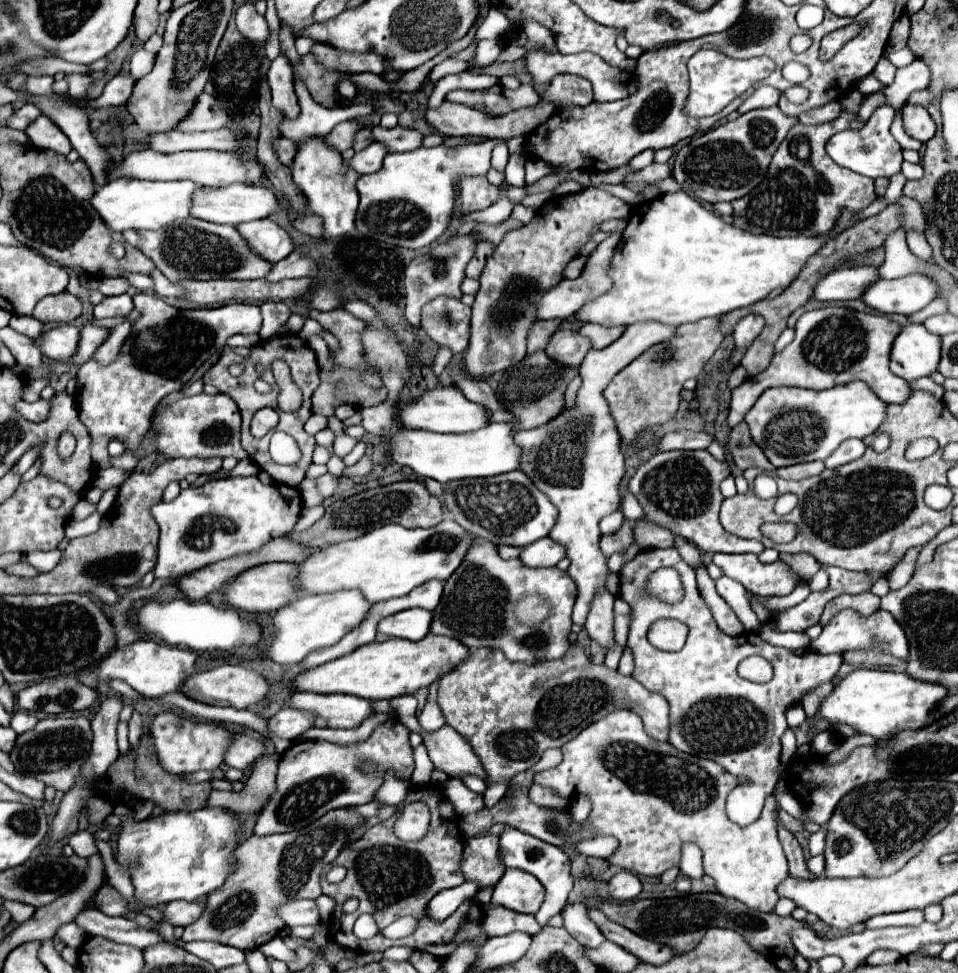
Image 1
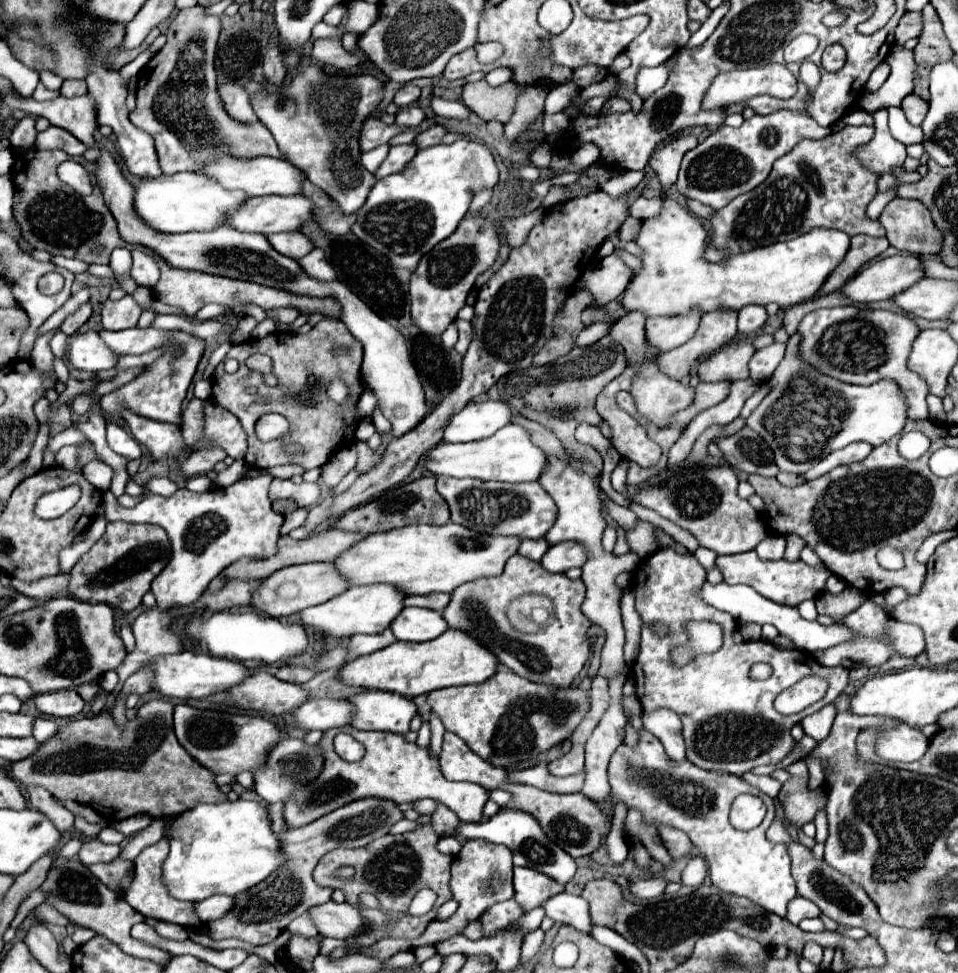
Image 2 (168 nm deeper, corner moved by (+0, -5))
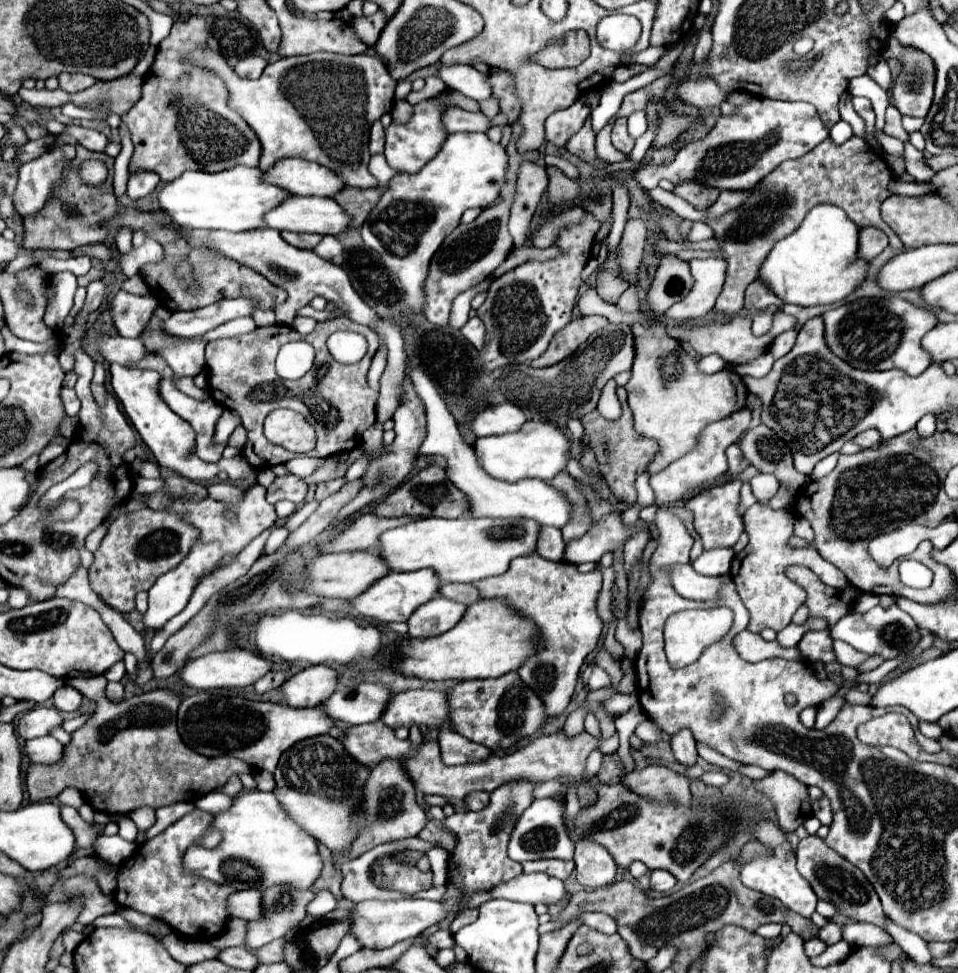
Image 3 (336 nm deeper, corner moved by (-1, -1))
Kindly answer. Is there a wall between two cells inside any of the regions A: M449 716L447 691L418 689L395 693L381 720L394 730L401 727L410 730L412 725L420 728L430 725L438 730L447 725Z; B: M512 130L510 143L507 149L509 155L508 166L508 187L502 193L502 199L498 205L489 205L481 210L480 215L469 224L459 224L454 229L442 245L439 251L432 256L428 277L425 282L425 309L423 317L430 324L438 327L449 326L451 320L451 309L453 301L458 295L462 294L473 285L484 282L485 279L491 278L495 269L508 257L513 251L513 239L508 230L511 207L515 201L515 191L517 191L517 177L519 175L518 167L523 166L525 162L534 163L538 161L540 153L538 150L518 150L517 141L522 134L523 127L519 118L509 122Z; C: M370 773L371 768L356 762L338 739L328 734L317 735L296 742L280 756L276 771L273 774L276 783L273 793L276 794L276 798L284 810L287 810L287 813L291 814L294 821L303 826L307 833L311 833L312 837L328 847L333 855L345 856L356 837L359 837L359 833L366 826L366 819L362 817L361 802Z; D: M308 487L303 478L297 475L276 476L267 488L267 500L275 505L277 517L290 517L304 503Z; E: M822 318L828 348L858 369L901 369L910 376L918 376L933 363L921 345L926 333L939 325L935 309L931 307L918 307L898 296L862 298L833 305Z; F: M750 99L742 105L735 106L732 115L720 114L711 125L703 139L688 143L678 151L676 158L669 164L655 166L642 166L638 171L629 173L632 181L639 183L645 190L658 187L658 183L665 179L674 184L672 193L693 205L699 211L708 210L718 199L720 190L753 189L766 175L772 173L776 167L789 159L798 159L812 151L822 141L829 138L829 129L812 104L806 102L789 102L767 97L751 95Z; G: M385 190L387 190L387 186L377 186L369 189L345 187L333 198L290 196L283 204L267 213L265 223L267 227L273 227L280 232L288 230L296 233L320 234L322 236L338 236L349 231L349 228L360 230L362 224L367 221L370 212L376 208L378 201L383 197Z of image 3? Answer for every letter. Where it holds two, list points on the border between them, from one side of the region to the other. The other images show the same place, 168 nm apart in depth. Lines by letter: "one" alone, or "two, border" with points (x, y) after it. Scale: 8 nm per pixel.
A: one
B: one
C: one
D: two, border (274, 504), (278, 500), (286, 498), (298, 507)
E: one
F: two, border (674, 184), (681, 180), (694, 179), (719, 190)
G: two, border (332, 198), (350, 215), (351, 227)

